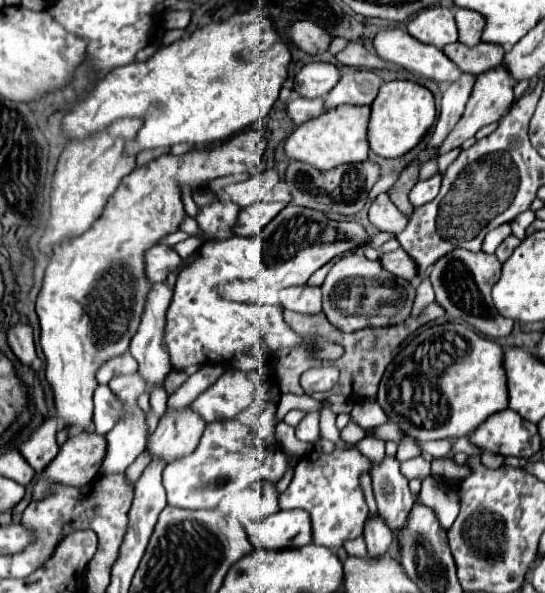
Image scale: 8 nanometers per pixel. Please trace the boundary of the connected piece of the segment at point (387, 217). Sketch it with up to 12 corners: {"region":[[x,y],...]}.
{"region":[[381,193],[369,207],[369,219],[379,231],[401,233],[407,219]]}

